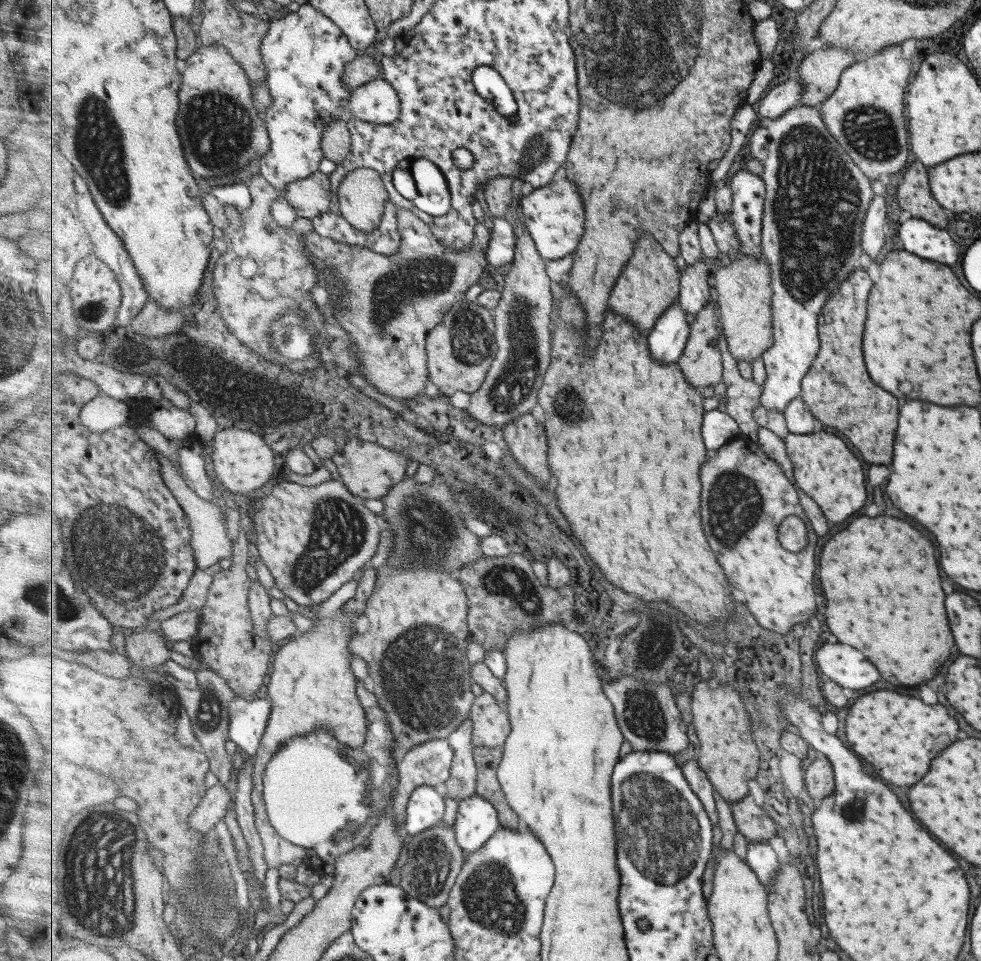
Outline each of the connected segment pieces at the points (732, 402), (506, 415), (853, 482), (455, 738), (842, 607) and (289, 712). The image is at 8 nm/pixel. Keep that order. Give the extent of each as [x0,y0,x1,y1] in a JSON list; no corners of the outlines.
[[720,322,764,442],[467,213,553,426],[786,431,865,522],[443,720,478,802],[819,516,951,684],[252,608,368,868]]

